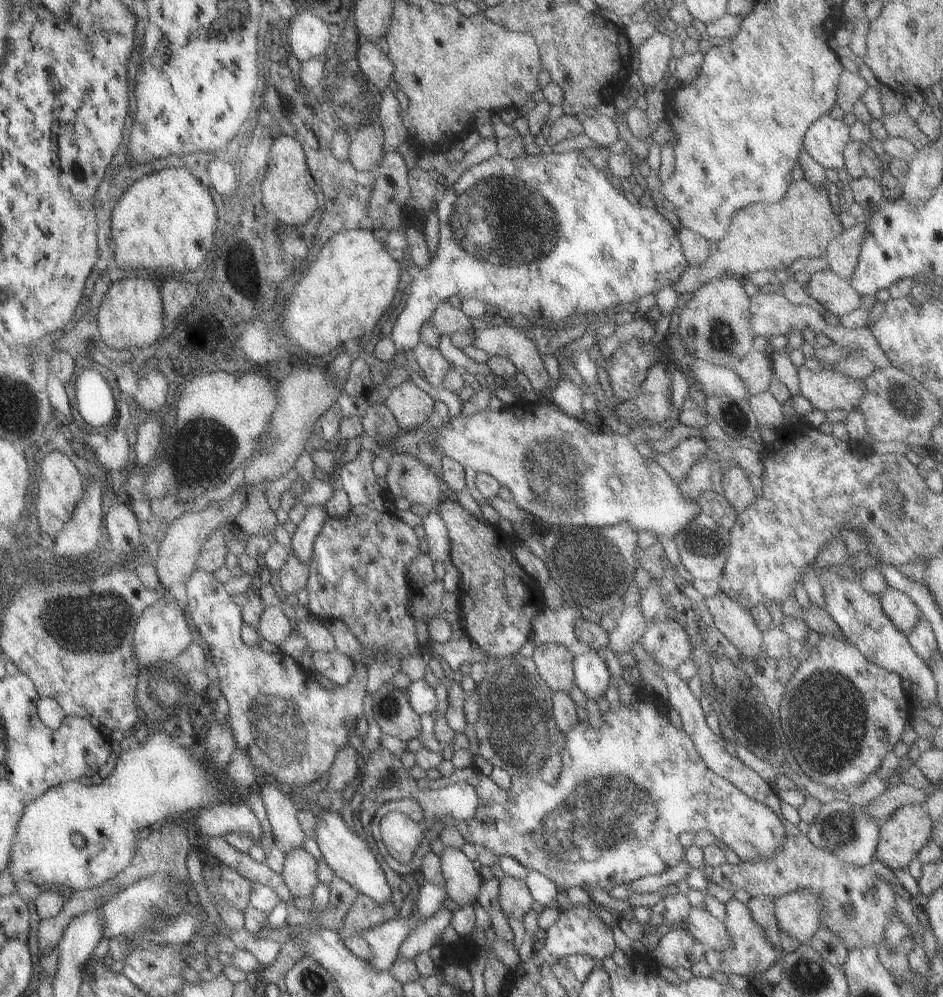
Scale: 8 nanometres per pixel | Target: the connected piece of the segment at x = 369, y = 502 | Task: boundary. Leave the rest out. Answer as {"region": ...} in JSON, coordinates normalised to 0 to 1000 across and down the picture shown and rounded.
{"region":[[[384,448],[371,463],[359,465],[355,473],[359,487],[366,492],[366,497],[373,509],[385,507],[401,513],[409,511],[408,494],[400,486],[400,478],[393,472],[393,462],[397,453]]]}

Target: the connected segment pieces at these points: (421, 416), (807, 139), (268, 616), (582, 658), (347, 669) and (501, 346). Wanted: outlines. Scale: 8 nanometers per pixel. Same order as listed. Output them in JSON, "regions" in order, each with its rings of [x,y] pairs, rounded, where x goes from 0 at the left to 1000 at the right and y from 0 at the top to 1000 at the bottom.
{"regions":[[[[436,381],[420,388],[414,388],[413,397],[407,400],[408,409],[415,413],[422,431],[442,431],[457,415],[461,400],[446,392]]],[[[879,113],[873,114],[854,129],[849,149],[854,150],[874,170],[893,171],[894,149],[900,142],[899,126]]],[[[295,607],[279,609],[273,622],[271,636],[277,641],[296,648],[309,634],[306,622]]],[[[620,652],[608,659],[607,676],[609,687],[616,692],[622,702],[633,702],[642,696],[649,682],[642,664],[633,658],[632,652]]],[[[332,653],[329,661],[330,675],[343,677],[355,688],[366,688],[374,676],[374,662],[357,653]]],[[[536,324],[504,330],[501,334],[499,347],[512,351],[517,356],[538,359],[559,379],[564,391],[572,394],[584,385],[584,380],[565,343],[550,332],[547,327],[540,328]]]]}

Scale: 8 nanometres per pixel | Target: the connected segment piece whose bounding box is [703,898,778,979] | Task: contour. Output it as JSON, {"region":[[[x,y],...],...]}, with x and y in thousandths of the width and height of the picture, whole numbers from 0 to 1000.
{"region":[[[777,901],[768,907],[769,921],[767,927],[773,939],[773,951],[767,955],[752,954],[747,955],[745,963],[750,965],[752,971],[756,974],[765,975],[772,979],[773,977],[782,977],[784,979],[799,982],[801,978],[809,976],[817,967],[822,965],[824,961],[824,951],[820,947],[815,947],[811,943],[809,933],[796,923],[792,909],[782,902]]]}

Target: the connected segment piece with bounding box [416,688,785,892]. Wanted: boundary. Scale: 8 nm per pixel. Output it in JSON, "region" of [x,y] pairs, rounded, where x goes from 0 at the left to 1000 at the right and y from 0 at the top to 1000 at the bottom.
{"region":[[[679,692],[676,694],[676,701],[669,708],[657,706],[657,708],[650,708],[646,712],[642,712],[638,716],[638,724],[635,726],[635,730],[629,730],[621,722],[614,722],[610,728],[601,730],[597,736],[597,748],[595,748],[595,754],[590,754],[595,759],[595,771],[591,780],[580,786],[576,784],[572,777],[567,774],[565,776],[560,775],[541,775],[542,786],[538,792],[533,792],[529,787],[525,787],[523,783],[516,778],[512,777],[508,771],[504,768],[497,768],[497,770],[481,771],[476,778],[468,777],[463,782],[453,781],[453,779],[441,782],[442,788],[448,791],[462,791],[470,790],[471,788],[478,788],[484,784],[494,784],[502,790],[506,800],[506,812],[504,816],[497,822],[480,823],[478,826],[484,832],[487,834],[489,840],[493,845],[504,849],[512,849],[517,853],[521,853],[523,857],[527,859],[540,859],[545,863],[548,863],[550,867],[556,869],[560,874],[567,874],[576,879],[579,879],[589,889],[591,894],[599,894],[601,891],[609,889],[618,889],[618,887],[631,887],[635,889],[637,893],[646,893],[651,889],[671,885],[673,882],[682,881],[686,878],[701,877],[707,871],[716,869],[723,863],[723,849],[719,845],[719,839],[724,834],[733,835],[737,837],[741,832],[750,832],[756,837],[757,841],[767,845],[771,851],[773,851],[785,864],[787,863],[805,863],[805,861],[815,861],[826,849],[830,849],[832,845],[831,823],[825,817],[809,806],[804,805],[802,802],[792,800],[785,792],[782,792],[774,784],[771,784],[768,780],[760,778],[757,774],[754,774],[748,765],[741,760],[737,749],[727,734],[724,734],[723,730],[716,730],[712,724],[705,718],[705,714],[697,712],[697,708],[701,706],[701,703],[696,697],[691,697],[689,693]]]}

